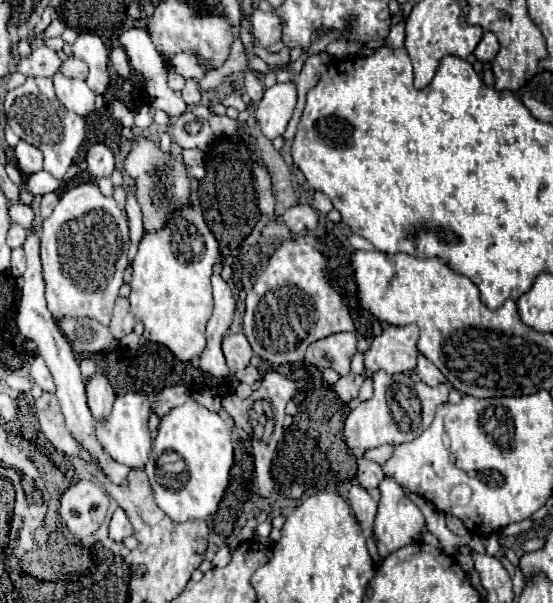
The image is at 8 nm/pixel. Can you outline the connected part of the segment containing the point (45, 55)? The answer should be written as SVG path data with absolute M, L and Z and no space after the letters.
M39 46L29 58L21 58L17 62L17 72L23 72L25 76L53 76L59 70L59 66L59 56L47 46Z

